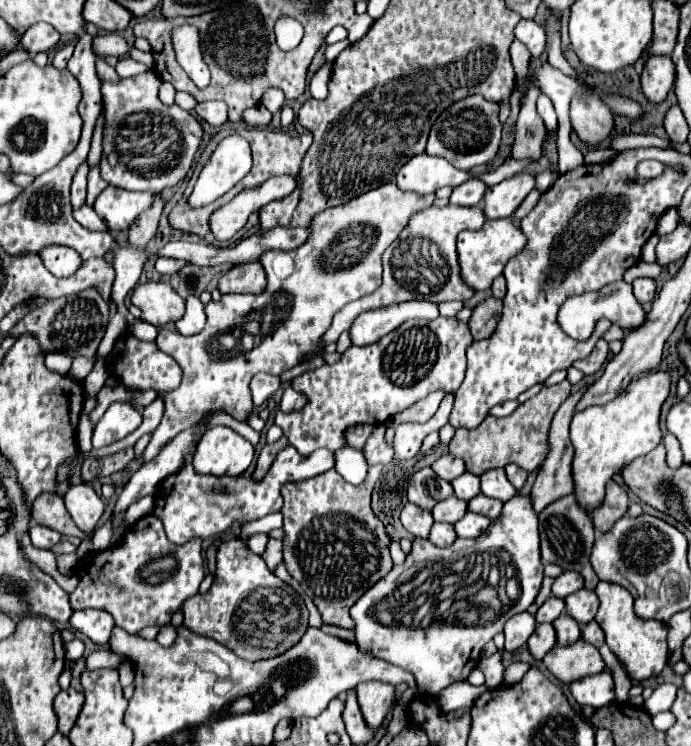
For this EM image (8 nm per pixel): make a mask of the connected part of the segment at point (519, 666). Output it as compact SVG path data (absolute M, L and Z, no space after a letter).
M524 661L510 663L510 665L504 669L504 683L508 683L508 685L518 683L518 681L524 677L524 673L526 673L528 669L530 669L530 665L524 663Z

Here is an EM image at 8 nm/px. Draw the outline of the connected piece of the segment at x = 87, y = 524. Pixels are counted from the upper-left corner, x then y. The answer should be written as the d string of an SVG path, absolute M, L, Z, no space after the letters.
M82 483L82 485L70 485L70 489L64 495L64 501L76 527L92 539L96 523L104 511L102 499L96 495L96 491L90 485Z

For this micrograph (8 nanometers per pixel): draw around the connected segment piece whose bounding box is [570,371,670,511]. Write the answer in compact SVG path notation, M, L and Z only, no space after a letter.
M652 371L632 383L612 401L604 405L586 407L576 413L570 423L570 439L576 449L572 461L572 475L576 483L578 503L592 511L604 501L604 485L618 475L618 471L632 459L650 453L662 439L660 411L670 395L670 373Z

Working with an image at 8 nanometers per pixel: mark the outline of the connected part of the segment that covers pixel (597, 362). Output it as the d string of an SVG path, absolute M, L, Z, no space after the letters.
M600 339L596 343L596 347L592 349L592 353L586 359L578 359L574 363L574 367L580 369L584 375L594 375L602 367L602 363L606 361L606 357L608 357L608 343L604 339Z

